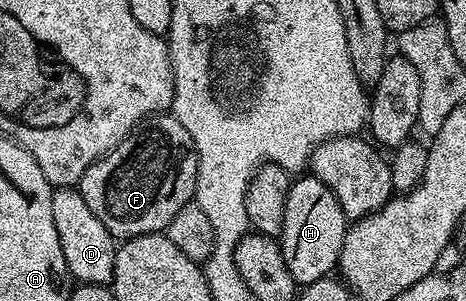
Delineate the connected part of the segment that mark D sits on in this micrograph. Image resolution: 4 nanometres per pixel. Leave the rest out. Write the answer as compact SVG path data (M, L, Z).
M53 188L50 212L54 215L54 227L58 230L58 243L62 243L62 255L66 255L66 267L72 272L73 278L82 285L108 285L114 275L114 259L118 241L102 223L102 219L98 219L98 215L94 215L94 211L86 207L86 199L82 199L79 188Z

